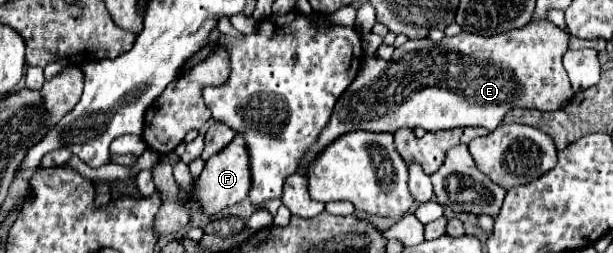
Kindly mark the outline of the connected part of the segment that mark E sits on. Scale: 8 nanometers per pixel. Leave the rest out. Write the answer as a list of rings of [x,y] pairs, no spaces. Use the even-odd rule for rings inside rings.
[[[538,19],[530,21],[526,27],[506,31],[494,37],[460,33],[454,37],[444,37],[440,45],[428,39],[412,39],[398,47],[388,61],[378,57],[366,57],[352,85],[338,99],[328,127],[322,131],[316,145],[308,149],[302,167],[306,167],[336,137],[354,129],[394,133],[398,127],[424,127],[426,131],[454,127],[486,127],[488,131],[494,131],[502,123],[504,115],[516,107],[558,111],[574,95],[570,79],[562,67],[562,53],[568,49],[568,41],[570,33],[566,29],[560,29],[546,19]]]

